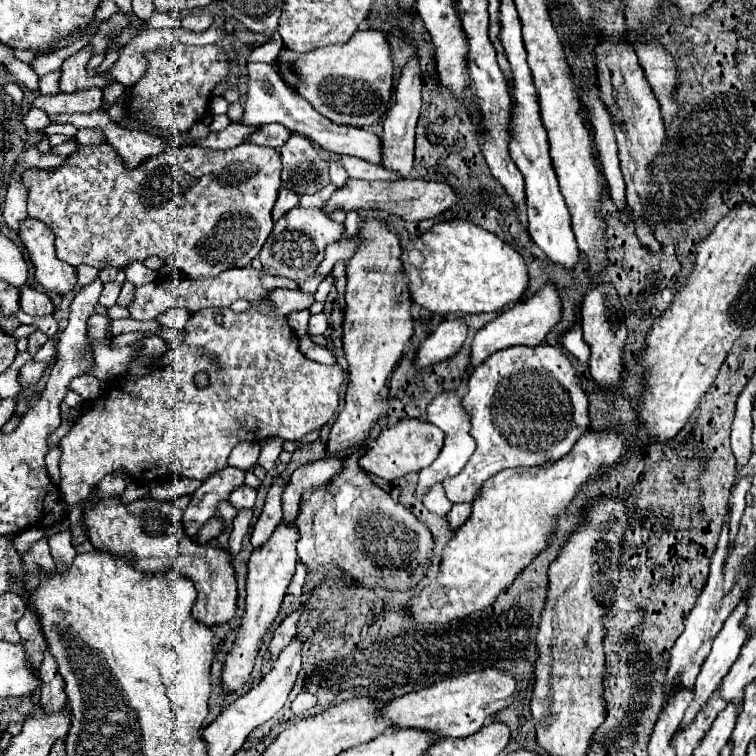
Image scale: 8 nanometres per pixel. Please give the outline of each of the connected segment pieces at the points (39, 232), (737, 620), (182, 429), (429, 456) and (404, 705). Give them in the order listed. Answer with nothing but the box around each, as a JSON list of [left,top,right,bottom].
[[20,218,76,294],[682,598,748,724],[60,288,346,506],[360,420,444,482],[382,670,518,738]]

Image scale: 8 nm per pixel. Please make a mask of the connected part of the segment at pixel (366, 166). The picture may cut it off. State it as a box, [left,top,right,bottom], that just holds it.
[338,156,402,180]

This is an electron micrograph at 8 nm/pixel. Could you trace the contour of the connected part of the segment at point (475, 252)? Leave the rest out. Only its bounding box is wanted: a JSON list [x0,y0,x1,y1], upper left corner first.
[410,218,530,314]

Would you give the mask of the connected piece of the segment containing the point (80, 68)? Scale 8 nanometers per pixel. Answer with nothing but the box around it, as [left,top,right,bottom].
[60,46,110,92]

